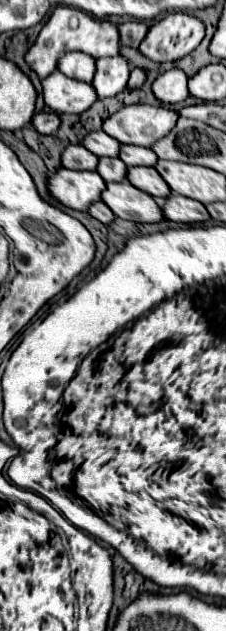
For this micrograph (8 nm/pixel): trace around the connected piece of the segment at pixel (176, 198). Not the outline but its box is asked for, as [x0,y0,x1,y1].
[162,195,210,223]

